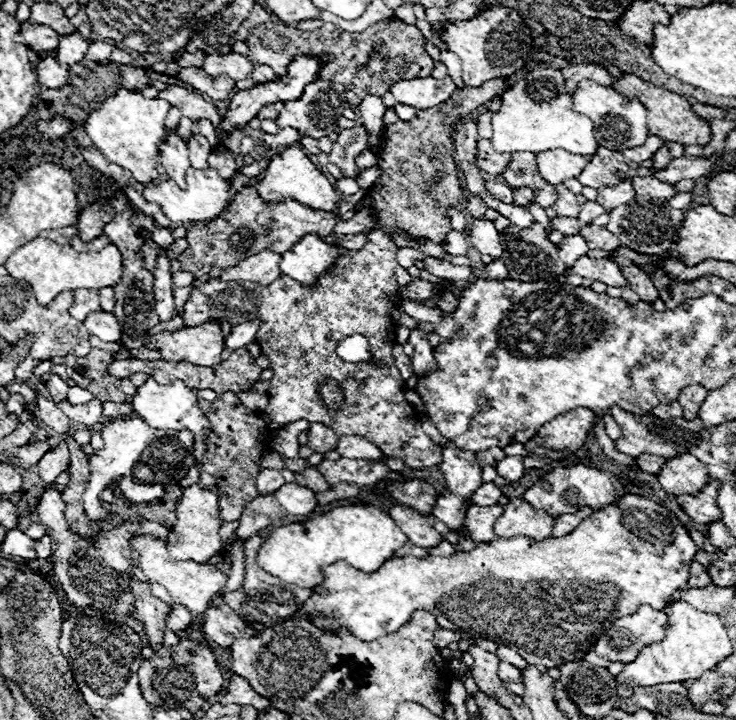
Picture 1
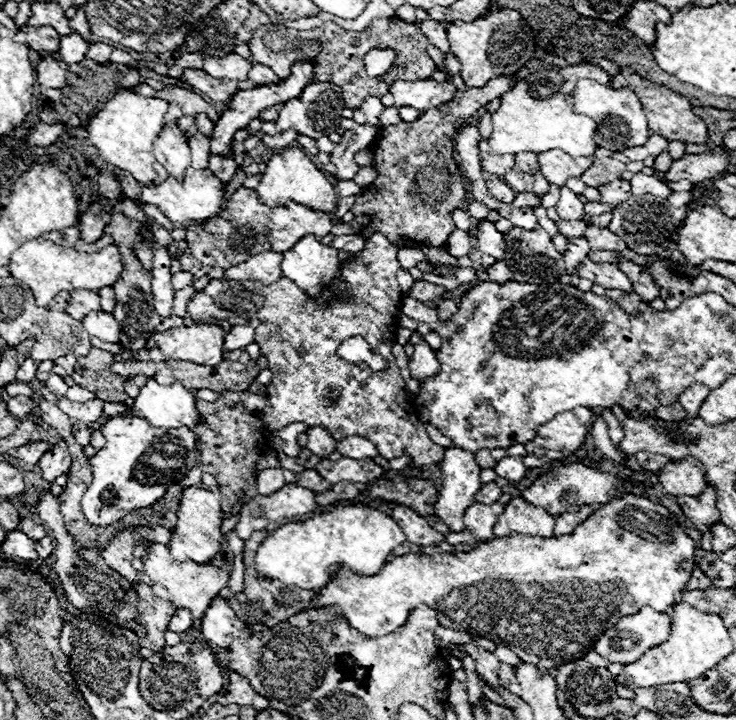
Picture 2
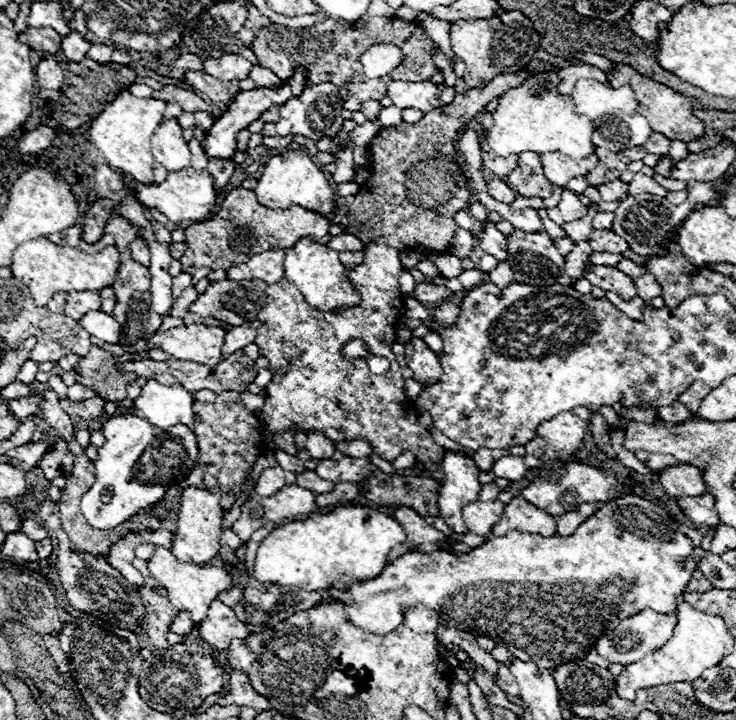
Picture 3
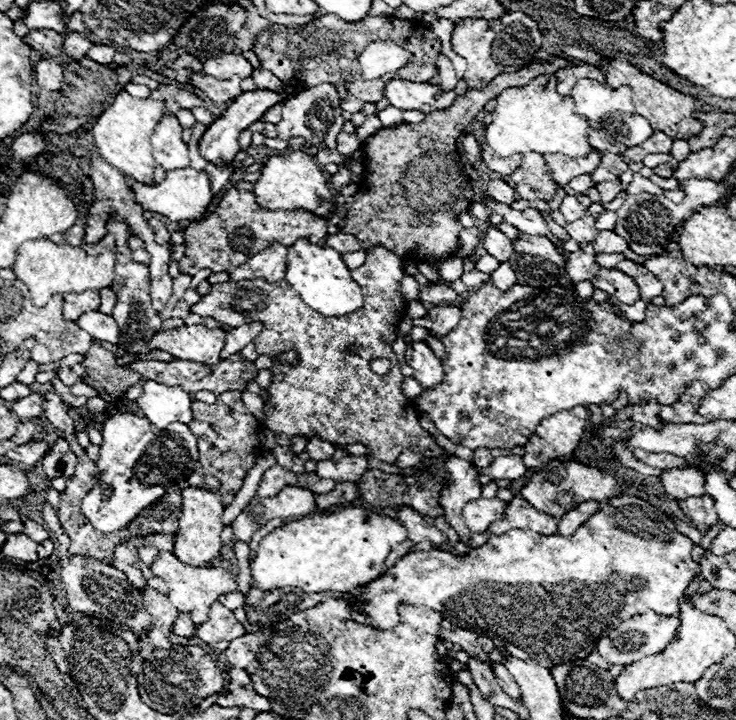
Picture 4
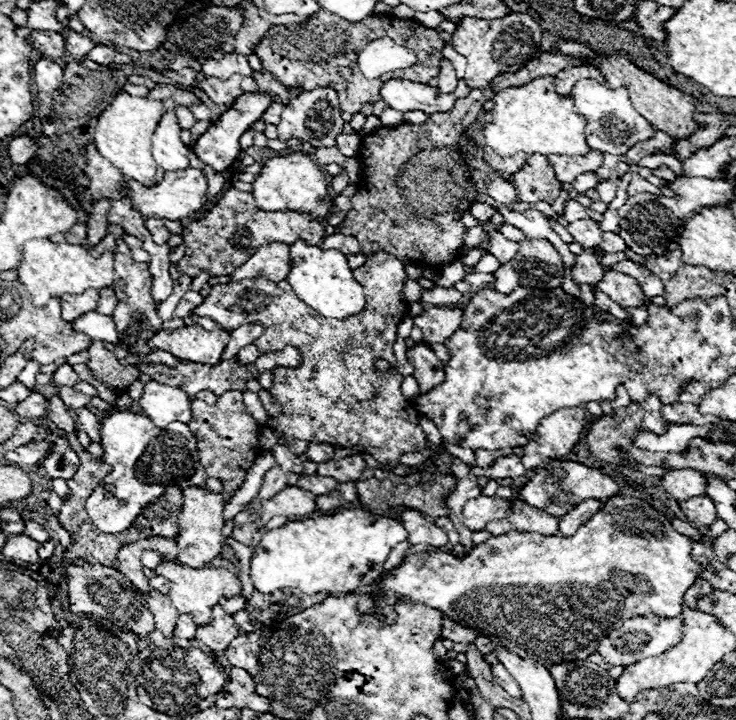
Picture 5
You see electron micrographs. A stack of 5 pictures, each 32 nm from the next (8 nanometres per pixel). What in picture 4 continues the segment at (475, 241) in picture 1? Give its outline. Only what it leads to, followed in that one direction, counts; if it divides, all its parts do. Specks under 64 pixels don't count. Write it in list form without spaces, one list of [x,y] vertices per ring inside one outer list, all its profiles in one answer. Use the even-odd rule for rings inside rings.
[[[490,226],[490,230],[484,234],[482,238],[482,248],[492,254],[498,262],[508,262],[508,258],[512,256],[512,242],[494,226]]]

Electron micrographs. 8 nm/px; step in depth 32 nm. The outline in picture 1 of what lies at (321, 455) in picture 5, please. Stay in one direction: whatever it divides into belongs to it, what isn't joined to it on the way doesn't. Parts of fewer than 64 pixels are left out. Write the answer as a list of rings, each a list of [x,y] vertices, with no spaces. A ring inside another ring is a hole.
[[[310,424],[308,428],[308,446],[316,452],[316,454],[326,454],[330,450],[336,448],[336,434],[326,428],[324,424]]]

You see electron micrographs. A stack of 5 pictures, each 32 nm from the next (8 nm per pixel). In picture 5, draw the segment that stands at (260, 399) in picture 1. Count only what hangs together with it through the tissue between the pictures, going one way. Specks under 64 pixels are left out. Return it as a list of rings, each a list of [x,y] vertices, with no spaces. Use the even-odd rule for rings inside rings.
[[[244,390],[242,394],[244,394],[244,406],[246,406],[248,414],[258,422],[258,426],[264,426],[264,424],[268,422],[268,414],[266,414],[266,410],[262,408],[258,396],[256,396],[254,392],[250,392],[250,390]]]

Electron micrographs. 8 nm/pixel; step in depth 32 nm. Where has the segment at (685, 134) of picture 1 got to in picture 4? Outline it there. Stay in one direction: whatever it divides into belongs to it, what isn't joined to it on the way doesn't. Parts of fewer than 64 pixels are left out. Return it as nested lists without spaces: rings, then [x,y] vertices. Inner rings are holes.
[[[608,58],[602,64],[600,70],[604,72],[608,86],[612,86],[612,88],[630,86],[632,102],[636,106],[636,112],[642,114],[644,118],[648,118],[648,122],[650,122],[650,126],[654,130],[664,132],[672,140],[688,140],[688,138],[696,136],[702,130],[702,124],[698,120],[694,120],[694,116],[692,116],[694,114],[694,98],[692,96],[686,96],[686,94],[658,82],[656,78],[650,78],[648,74],[634,68],[628,60],[612,60],[612,58]]]

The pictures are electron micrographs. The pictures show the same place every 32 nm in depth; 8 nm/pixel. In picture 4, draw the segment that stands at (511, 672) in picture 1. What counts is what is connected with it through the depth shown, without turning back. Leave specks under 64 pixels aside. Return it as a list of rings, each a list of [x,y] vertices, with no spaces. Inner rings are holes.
[[[496,664],[496,666],[494,666],[494,676],[496,676],[500,688],[502,688],[506,694],[510,694],[512,698],[518,698],[518,696],[520,696],[520,688],[518,688],[516,680],[510,676],[510,672],[508,672],[502,664]]]

